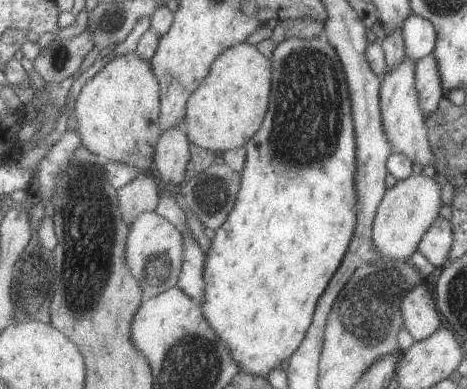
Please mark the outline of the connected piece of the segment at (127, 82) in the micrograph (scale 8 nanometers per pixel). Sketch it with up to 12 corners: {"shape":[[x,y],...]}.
{"shape":[[137,50],[86,82],[83,143],[147,172],[163,88]]}

